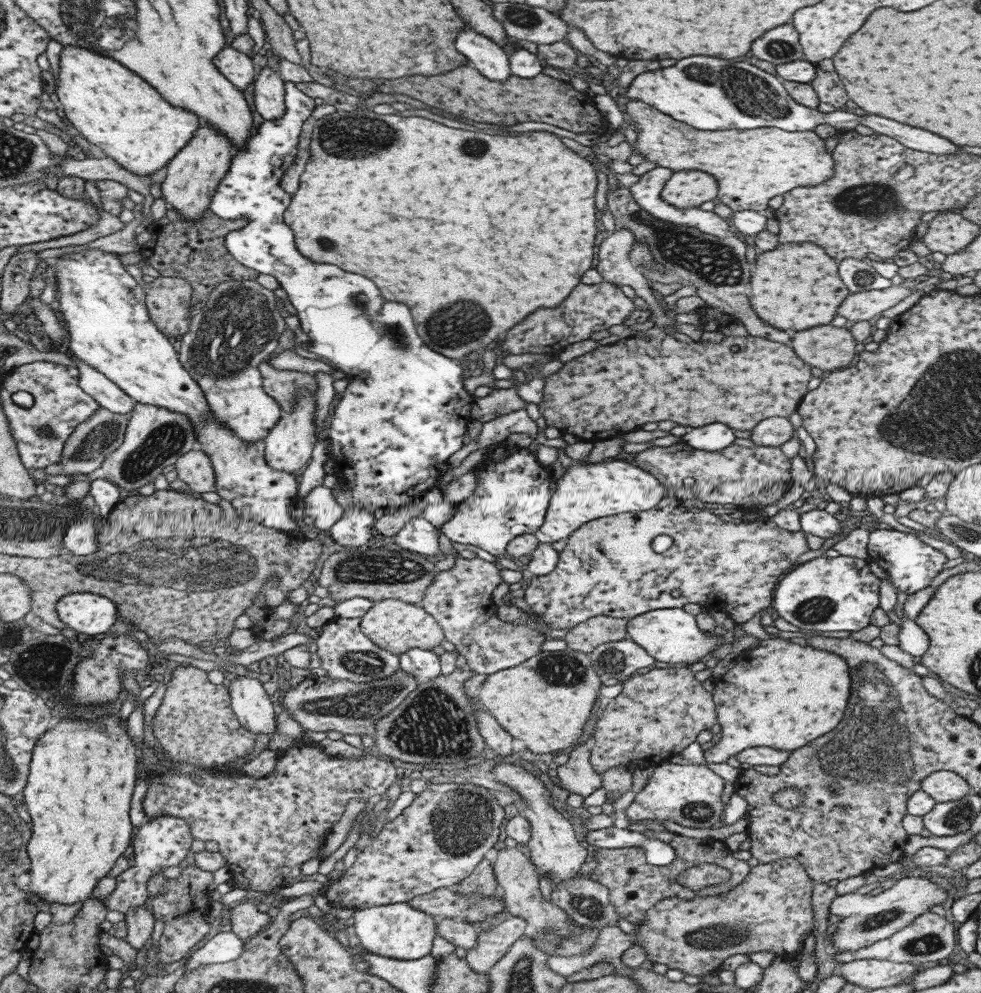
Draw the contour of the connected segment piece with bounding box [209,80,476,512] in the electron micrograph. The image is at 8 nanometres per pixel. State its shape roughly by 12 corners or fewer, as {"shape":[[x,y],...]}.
{"shape":[[314,99],[233,156],[209,209],[350,381],[330,460],[345,512],[418,500],[474,422],[457,360],[404,304],[302,256],[280,181]]}

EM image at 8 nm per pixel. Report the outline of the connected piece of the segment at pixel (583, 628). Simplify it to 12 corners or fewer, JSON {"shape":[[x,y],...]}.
{"shape":[[593,616],[571,628],[568,648],[589,654],[628,638],[628,621]]}

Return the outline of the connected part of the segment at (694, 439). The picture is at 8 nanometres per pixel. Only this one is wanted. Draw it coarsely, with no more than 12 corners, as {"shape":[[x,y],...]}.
{"shape":[[721,422],[687,428],[681,440],[692,449],[720,452],[733,429]]}

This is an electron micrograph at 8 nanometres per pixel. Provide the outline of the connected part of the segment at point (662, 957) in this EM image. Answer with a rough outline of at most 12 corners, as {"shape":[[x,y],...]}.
{"shape":[[796,859],[727,893],[668,897],[637,924],[647,959],[704,977],[732,954],[792,959],[812,934]]}

